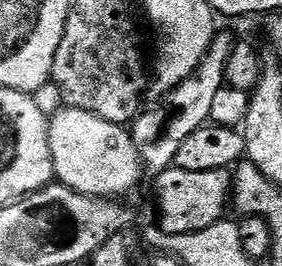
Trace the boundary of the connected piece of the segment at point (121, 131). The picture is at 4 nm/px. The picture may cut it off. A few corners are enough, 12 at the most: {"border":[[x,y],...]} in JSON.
{"border":[[80,108],[49,120],[58,183],[123,198],[145,176],[122,124]]}

